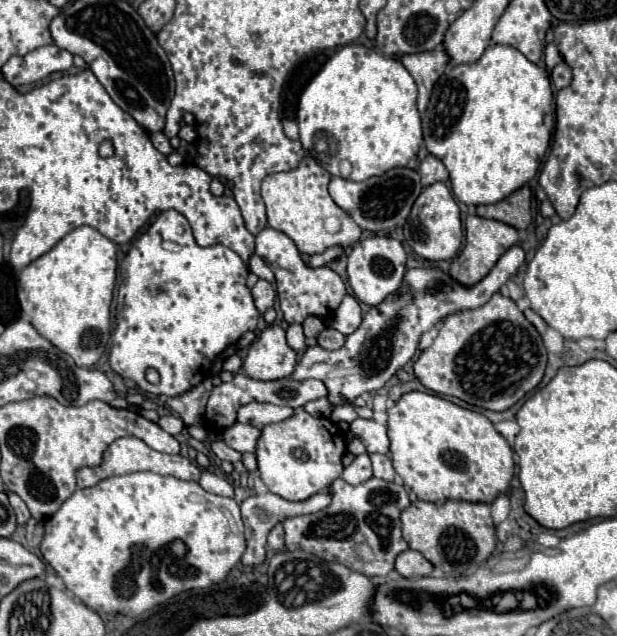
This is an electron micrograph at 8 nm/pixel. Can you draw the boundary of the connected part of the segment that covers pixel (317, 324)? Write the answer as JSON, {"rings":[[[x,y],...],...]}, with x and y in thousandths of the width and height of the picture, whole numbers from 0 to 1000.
{"rings":[[[501,497],[501,500],[494,500],[491,503],[491,525],[498,528],[498,531],[514,531],[517,528],[517,522],[530,513],[530,506],[527,506],[527,500],[517,500],[517,497]]]}

